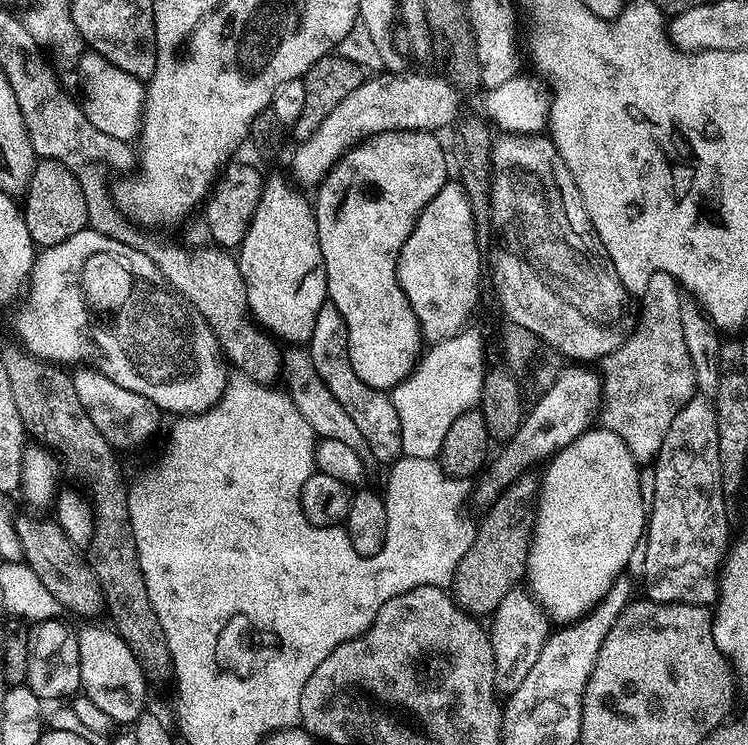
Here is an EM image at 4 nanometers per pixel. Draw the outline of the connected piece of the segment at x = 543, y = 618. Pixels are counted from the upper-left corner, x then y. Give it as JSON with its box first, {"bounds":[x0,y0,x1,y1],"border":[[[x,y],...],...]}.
{"bounds":[490,587,550,694],"border":[[[523,587],[511,588],[496,607],[490,624],[494,662],[496,663],[496,687],[501,693],[511,694],[518,686],[522,686],[522,678],[530,674],[538,654],[542,654],[542,646],[546,646],[550,635],[550,616],[540,601],[531,591],[523,592]]]}

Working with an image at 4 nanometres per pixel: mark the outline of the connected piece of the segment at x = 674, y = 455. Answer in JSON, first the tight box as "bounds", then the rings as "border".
{"bounds":[642,302,730,607],"border":[[[688,302],[681,307],[682,314],[682,338],[686,338],[686,350],[690,354],[690,362],[694,370],[694,378],[699,394],[693,396],[690,402],[686,402],[686,406],[678,413],[670,422],[670,426],[664,432],[662,438],[662,446],[656,452],[654,461],[654,498],[650,502],[650,511],[646,516],[646,543],[643,545],[646,550],[646,558],[642,570],[642,579],[644,579],[644,592],[647,599],[652,600],[655,604],[692,604],[702,605],[704,607],[713,605],[720,596],[720,575],[726,563],[726,557],[730,551],[730,541],[728,542],[728,516],[724,513],[724,499],[726,493],[722,482],[722,466],[718,462],[718,414],[716,413],[716,401],[713,399],[718,390],[720,382],[720,353],[722,345],[721,333],[712,325],[712,321],[700,311],[695,303]]]}

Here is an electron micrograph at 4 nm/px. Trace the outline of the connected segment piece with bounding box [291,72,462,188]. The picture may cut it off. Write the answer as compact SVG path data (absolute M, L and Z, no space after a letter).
M382 72L376 75L373 75L372 77L369 77L368 79L365 79L363 83L360 84L359 88L354 90L354 93L348 94L346 98L342 100L330 112L330 114L327 115L327 118L324 122L322 122L321 126L319 126L318 130L315 131L314 134L310 136L308 140L301 141L297 146L297 150L292 158L292 172L291 175L299 182L299 183L306 183L310 185L310 188L318 186L321 181L325 179L325 177L328 176L328 172L330 169L333 168L334 165L336 165L337 161L341 159L345 155L346 152L349 151L349 149L353 147L357 147L359 143L364 140L368 139L372 136L377 136L380 133L386 133L386 132L414 132L414 131L431 131L431 132L438 132L441 131L440 128L446 128L450 124L454 123L459 112L460 112L460 96L462 96L461 91L456 87L456 85L452 84L452 82L445 77L438 78L436 76L426 76L424 72L418 72L422 74L410 74L410 73L398 73L398 74L392 74L387 72Z

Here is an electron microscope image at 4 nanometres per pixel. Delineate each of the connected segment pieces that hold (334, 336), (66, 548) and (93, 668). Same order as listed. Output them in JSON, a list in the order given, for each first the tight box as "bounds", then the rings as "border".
[{"bounds":[306,302,404,466],"border":[[[325,302],[322,310],[318,310],[318,318],[314,318],[314,334],[306,345],[314,366],[326,386],[330,386],[330,394],[338,398],[342,410],[350,414],[350,419],[362,430],[364,448],[367,455],[381,460],[384,466],[404,455],[402,450],[402,422],[398,422],[398,410],[394,410],[394,402],[387,391],[371,388],[354,374],[354,366],[350,366],[348,353],[348,327],[331,302]]]},{"bounds":[16,515,102,618],"border":[[[17,515],[16,530],[18,542],[22,542],[23,562],[30,570],[38,574],[39,581],[61,604],[65,613],[73,612],[76,616],[96,618],[102,612],[102,593],[98,586],[98,578],[88,565],[81,551],[73,547],[62,530],[60,521],[55,518],[47,520],[44,516]]]},{"bounds":[76,622,149,725],"border":[[[96,622],[85,624],[88,625],[84,629],[81,627],[76,634],[83,695],[88,696],[98,709],[108,715],[113,725],[135,725],[136,719],[146,712],[144,703],[148,700],[149,679],[146,669],[134,650],[130,650],[130,646],[126,646],[124,639],[111,627],[99,628]]]}]

